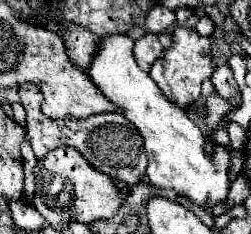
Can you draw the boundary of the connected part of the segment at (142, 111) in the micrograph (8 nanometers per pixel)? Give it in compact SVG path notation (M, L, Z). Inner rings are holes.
M104 37L88 73L92 75L92 81L98 85L98 89L106 93L110 101L122 107L126 119L138 127L144 139L144 149L148 153L148 181L156 187L176 191L204 211L212 209L218 203L228 205L228 171L232 163L228 147L214 143L212 153L206 153L204 145L208 143L208 137L200 131L198 125L190 121L188 113L174 101L170 101L150 79L150 75L136 65L132 47L134 41L130 37Z

